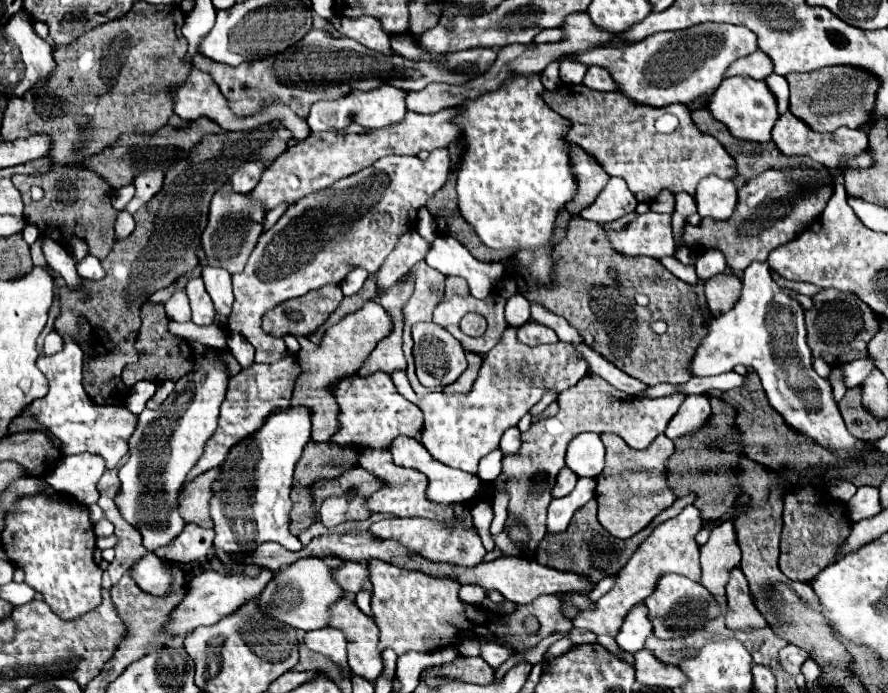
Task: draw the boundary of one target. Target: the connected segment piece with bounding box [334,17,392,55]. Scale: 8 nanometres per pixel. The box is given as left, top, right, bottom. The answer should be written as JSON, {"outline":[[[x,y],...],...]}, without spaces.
{"outline":[[[372,17],[334,19],[334,29],[344,33],[346,37],[366,45],[368,49],[374,49],[374,51],[384,53],[384,55],[392,55],[392,51],[388,51],[390,35],[384,35],[378,19],[372,19]]]}

